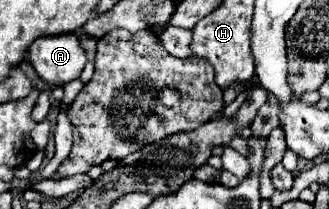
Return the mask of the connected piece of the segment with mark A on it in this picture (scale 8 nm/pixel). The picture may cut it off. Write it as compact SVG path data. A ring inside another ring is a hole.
M69 32L35 40L29 46L29 62L43 82L55 86L79 78L87 62L87 54L81 48L77 34Z

